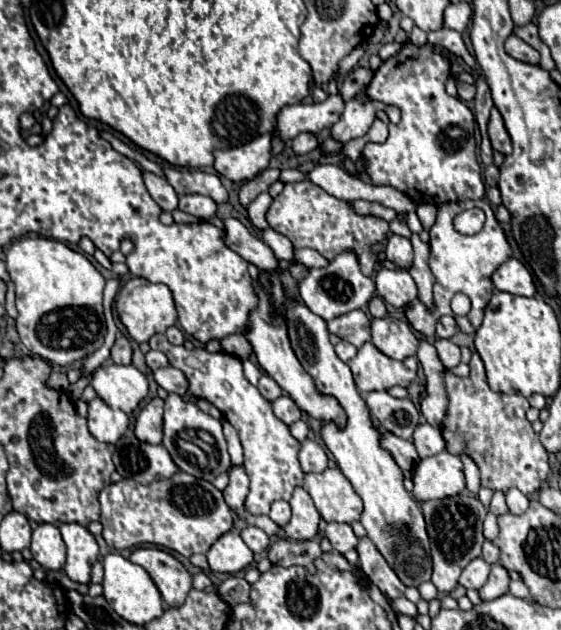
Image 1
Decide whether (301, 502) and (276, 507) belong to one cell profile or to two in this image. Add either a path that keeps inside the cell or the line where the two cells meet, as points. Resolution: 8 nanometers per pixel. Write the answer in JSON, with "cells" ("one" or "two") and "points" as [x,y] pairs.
{"cells":"two","points":[[284,528],[289,523],[289,520],[292,516],[292,510],[289,501]]}

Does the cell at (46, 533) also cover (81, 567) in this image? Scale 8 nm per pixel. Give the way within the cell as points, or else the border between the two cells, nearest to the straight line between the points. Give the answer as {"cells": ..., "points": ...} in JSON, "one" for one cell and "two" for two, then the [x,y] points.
{"cells":"two","points":[[58,525],[61,531],[61,536],[63,537],[63,540],[66,544],[66,562],[62,570]]}

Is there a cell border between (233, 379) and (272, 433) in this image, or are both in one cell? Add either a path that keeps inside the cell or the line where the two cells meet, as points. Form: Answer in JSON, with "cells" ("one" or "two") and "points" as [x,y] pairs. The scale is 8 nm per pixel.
{"cells":"one","points":[[249,397],[269,413]]}

